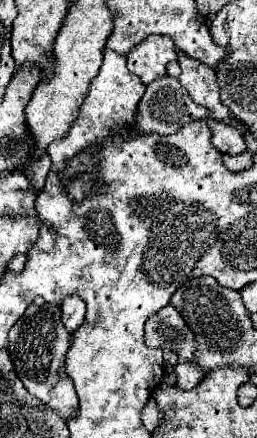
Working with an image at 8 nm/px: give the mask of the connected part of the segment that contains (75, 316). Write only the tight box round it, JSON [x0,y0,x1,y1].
[62,296,86,334]

